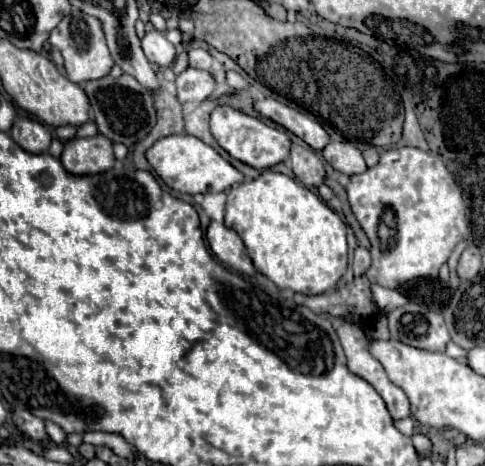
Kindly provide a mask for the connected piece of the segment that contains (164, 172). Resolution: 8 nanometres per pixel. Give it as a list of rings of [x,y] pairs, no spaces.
[[[174,134],[160,138],[148,152],[148,162],[160,174],[160,178],[174,190],[186,194],[208,194],[208,192],[226,192],[234,184],[242,182],[244,176],[228,160],[224,160],[212,146],[204,144],[200,138],[190,134]]]

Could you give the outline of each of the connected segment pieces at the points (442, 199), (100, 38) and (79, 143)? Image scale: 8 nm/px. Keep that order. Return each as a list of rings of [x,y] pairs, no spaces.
[[[420,148],[384,150],[374,168],[350,176],[346,192],[372,244],[372,266],[366,270],[372,284],[396,290],[414,278],[436,278],[454,246],[468,234],[460,186],[440,158]]]
[[[72,10],[72,14],[68,14],[52,32],[50,36],[52,46],[56,46],[62,56],[64,56],[64,70],[66,70],[66,78],[70,82],[88,82],[88,80],[96,80],[102,78],[110,72],[110,68],[114,66],[112,56],[108,52],[106,46],[106,38],[104,32],[100,28],[100,22],[96,22],[96,18],[80,12],[80,10]]]
[[[100,134],[94,138],[74,138],[66,142],[60,160],[64,168],[74,176],[102,174],[108,172],[116,162],[112,142]]]

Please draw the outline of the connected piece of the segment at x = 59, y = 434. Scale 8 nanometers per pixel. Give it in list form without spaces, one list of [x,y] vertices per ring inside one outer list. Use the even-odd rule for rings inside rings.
[[[46,420],[46,432],[48,432],[48,436],[56,442],[56,444],[64,444],[64,438],[66,438],[66,432],[58,426],[58,424],[54,424],[54,422],[50,422],[50,420]]]

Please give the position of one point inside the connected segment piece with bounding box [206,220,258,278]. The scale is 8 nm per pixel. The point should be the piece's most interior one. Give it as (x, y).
(225, 243)

